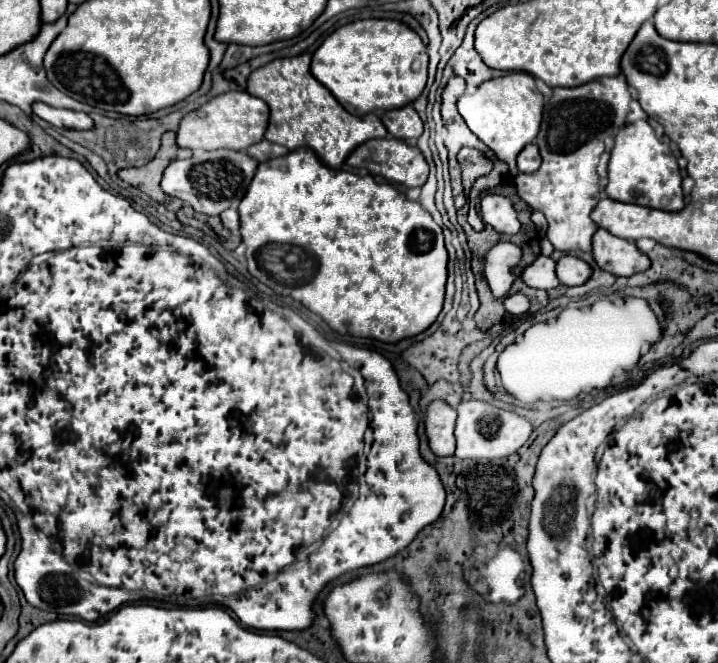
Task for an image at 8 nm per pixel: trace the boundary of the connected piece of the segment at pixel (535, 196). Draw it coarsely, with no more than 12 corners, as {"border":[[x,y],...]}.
{"border":[[624,75],[554,87],[518,197],[558,251],[590,251],[598,161],[630,113]]}

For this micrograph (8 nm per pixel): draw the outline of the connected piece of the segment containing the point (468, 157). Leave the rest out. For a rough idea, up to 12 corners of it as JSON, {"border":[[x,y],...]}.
{"border":[[464,147],[458,153],[464,185],[492,169],[492,161],[476,149]]}

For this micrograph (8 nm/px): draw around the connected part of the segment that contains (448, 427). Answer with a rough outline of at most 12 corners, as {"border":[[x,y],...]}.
{"border":[[444,401],[428,407],[428,445],[454,455],[456,411]]}

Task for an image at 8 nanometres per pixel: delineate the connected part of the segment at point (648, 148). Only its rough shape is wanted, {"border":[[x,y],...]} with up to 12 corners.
{"border":[[628,123],[608,163],[614,201],[684,209],[674,153]]}

